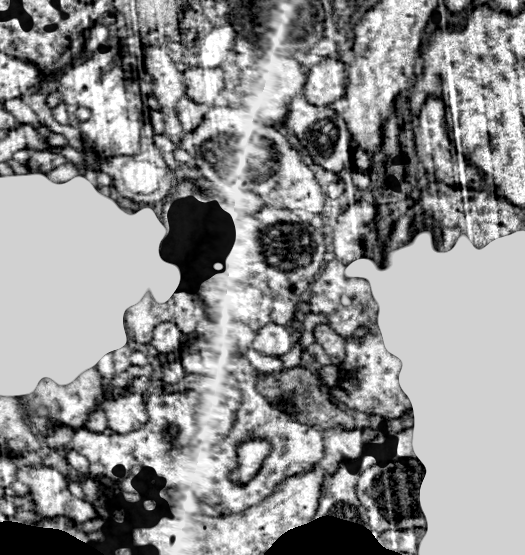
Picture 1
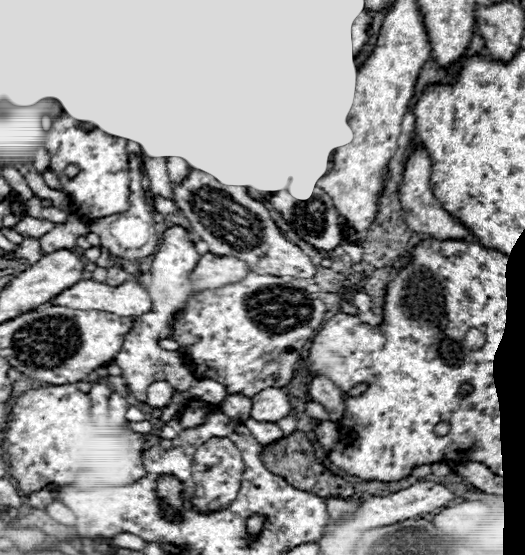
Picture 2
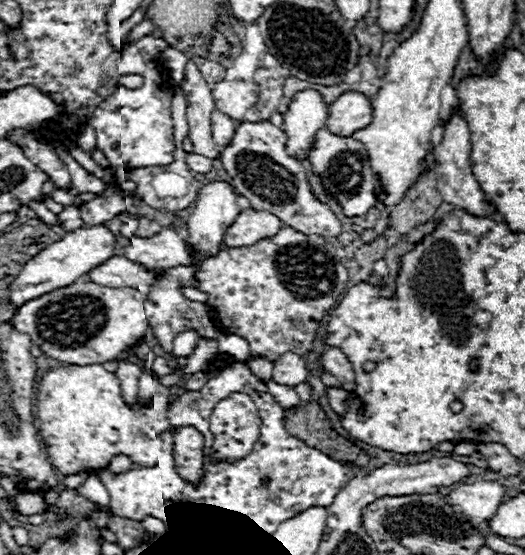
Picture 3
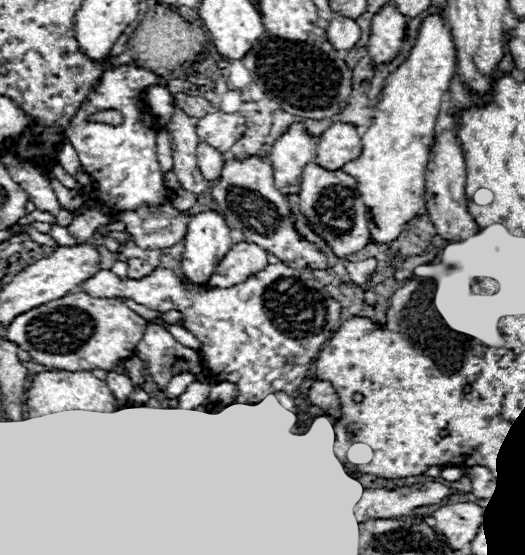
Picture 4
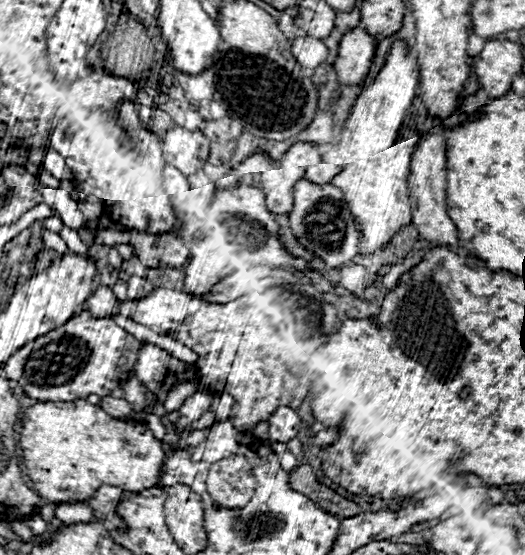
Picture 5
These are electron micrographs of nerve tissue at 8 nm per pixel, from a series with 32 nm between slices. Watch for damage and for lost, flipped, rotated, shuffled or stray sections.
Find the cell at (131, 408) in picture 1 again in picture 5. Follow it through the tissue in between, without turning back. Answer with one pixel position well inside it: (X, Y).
(72, 448)

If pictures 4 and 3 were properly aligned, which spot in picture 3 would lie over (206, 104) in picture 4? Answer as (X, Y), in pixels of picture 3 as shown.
(222, 71)

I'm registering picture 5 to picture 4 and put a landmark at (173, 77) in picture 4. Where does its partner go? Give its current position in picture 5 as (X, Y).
(137, 87)

